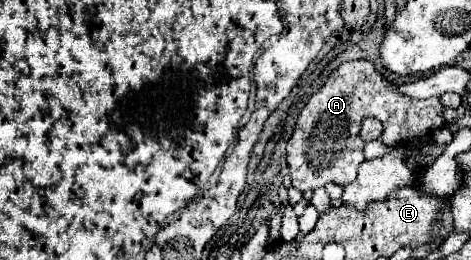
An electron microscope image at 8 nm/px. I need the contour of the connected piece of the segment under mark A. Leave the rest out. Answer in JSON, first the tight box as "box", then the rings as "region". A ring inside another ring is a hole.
{"box":[287,61,445,191],"region":[[[349,61],[329,75],[327,83],[309,99],[303,107],[295,133],[287,143],[287,165],[291,171],[293,187],[299,191],[325,187],[327,183],[349,185],[357,177],[357,167],[363,159],[363,141],[357,137],[361,121],[365,117],[377,117],[385,125],[379,141],[385,145],[407,143],[411,137],[431,135],[437,127],[445,123],[443,105],[439,97],[411,99],[393,93],[393,87],[383,79],[379,71],[373,69],[371,61]]]}

